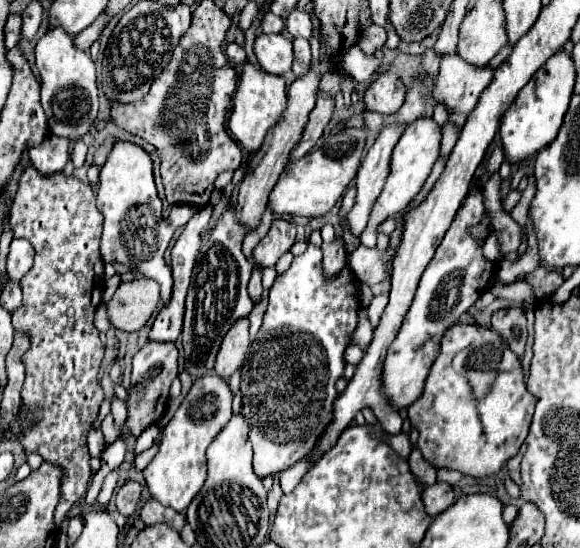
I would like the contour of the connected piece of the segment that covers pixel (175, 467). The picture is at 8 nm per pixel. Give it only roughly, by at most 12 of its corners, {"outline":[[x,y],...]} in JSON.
{"outline":[[195,380],[143,470],[157,502],[187,510],[205,450],[229,422],[229,384]]}

